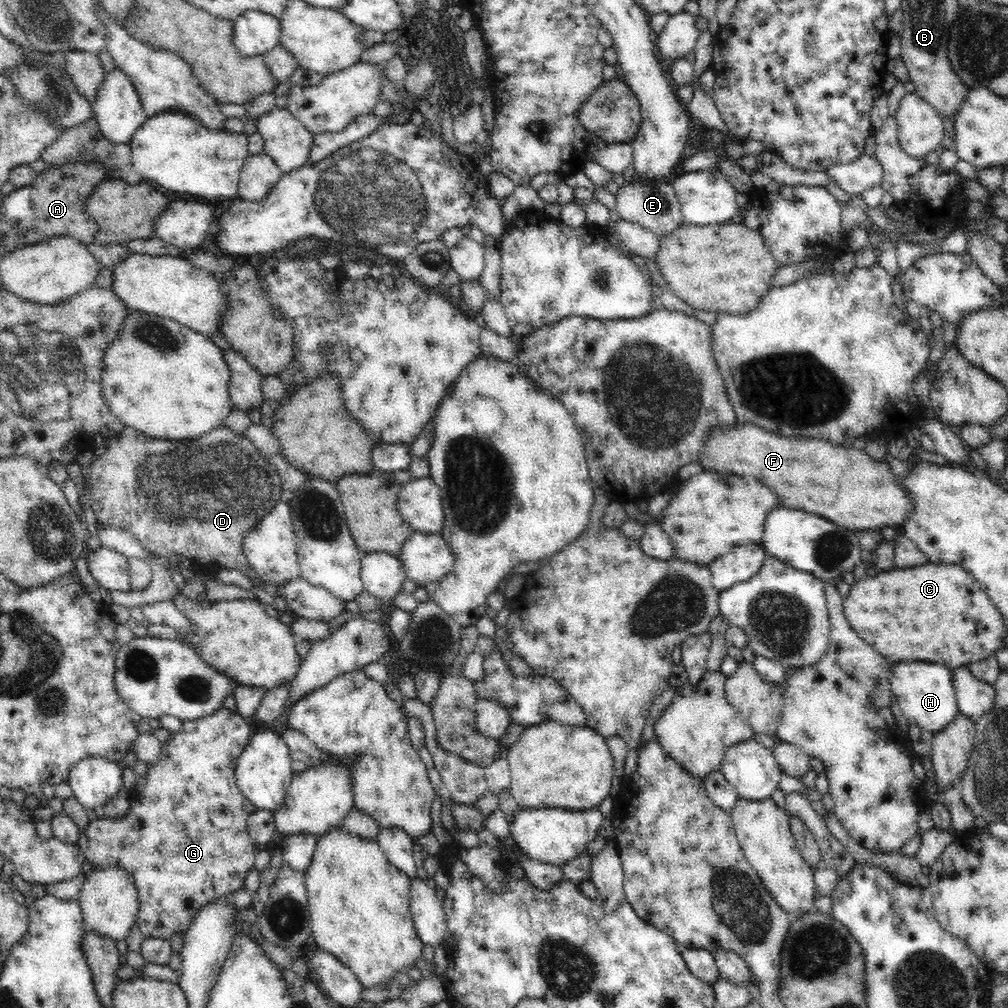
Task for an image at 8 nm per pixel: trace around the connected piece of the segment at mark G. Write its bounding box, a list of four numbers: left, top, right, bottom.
[77,706,262,941]

